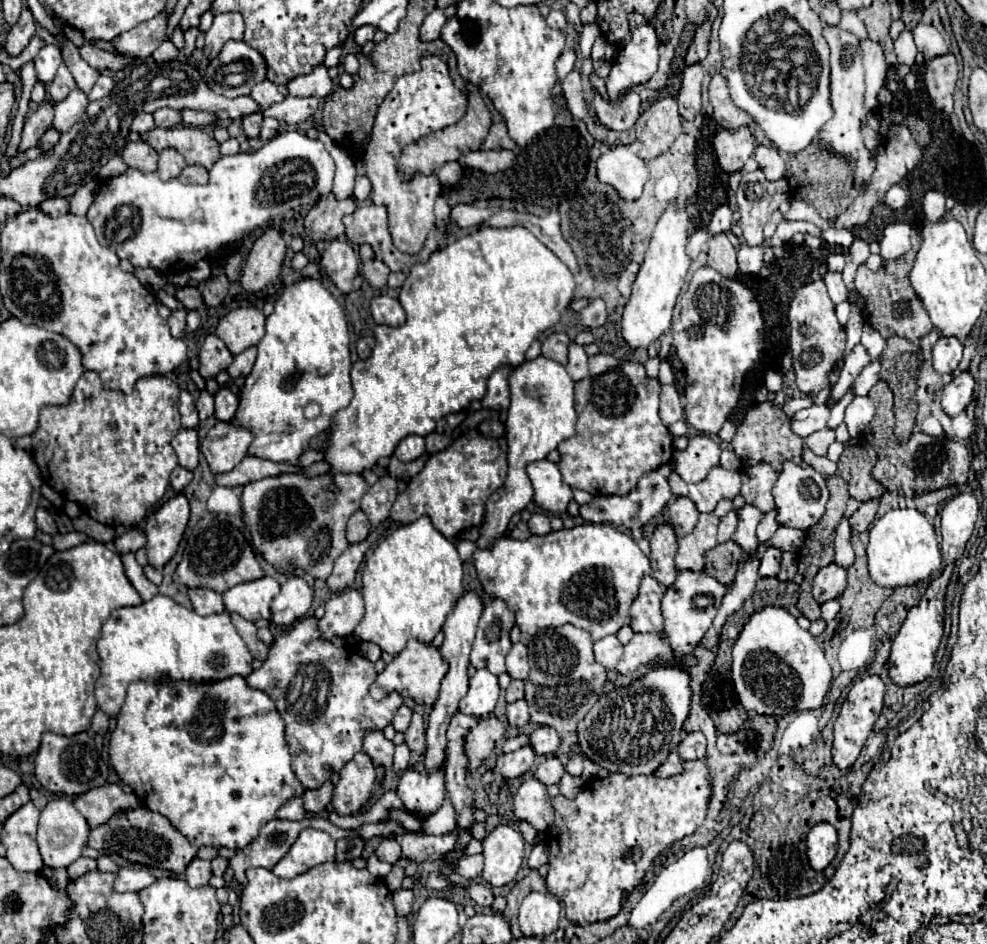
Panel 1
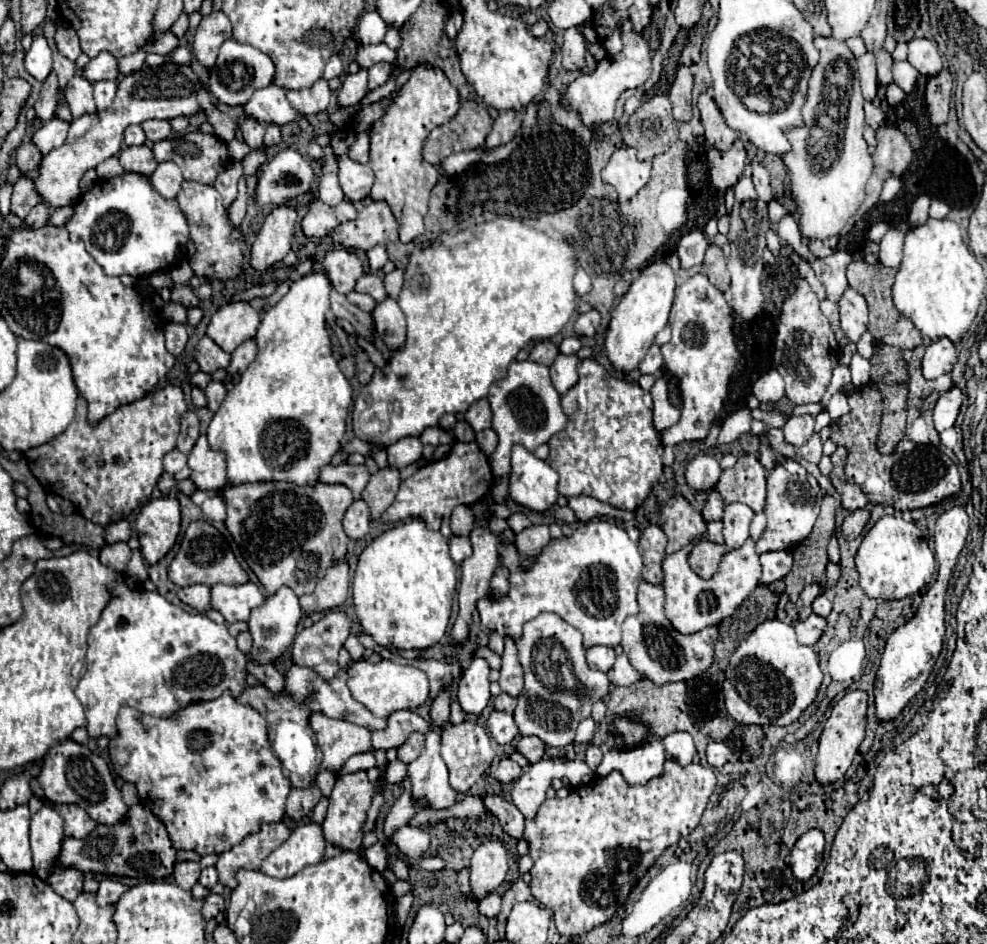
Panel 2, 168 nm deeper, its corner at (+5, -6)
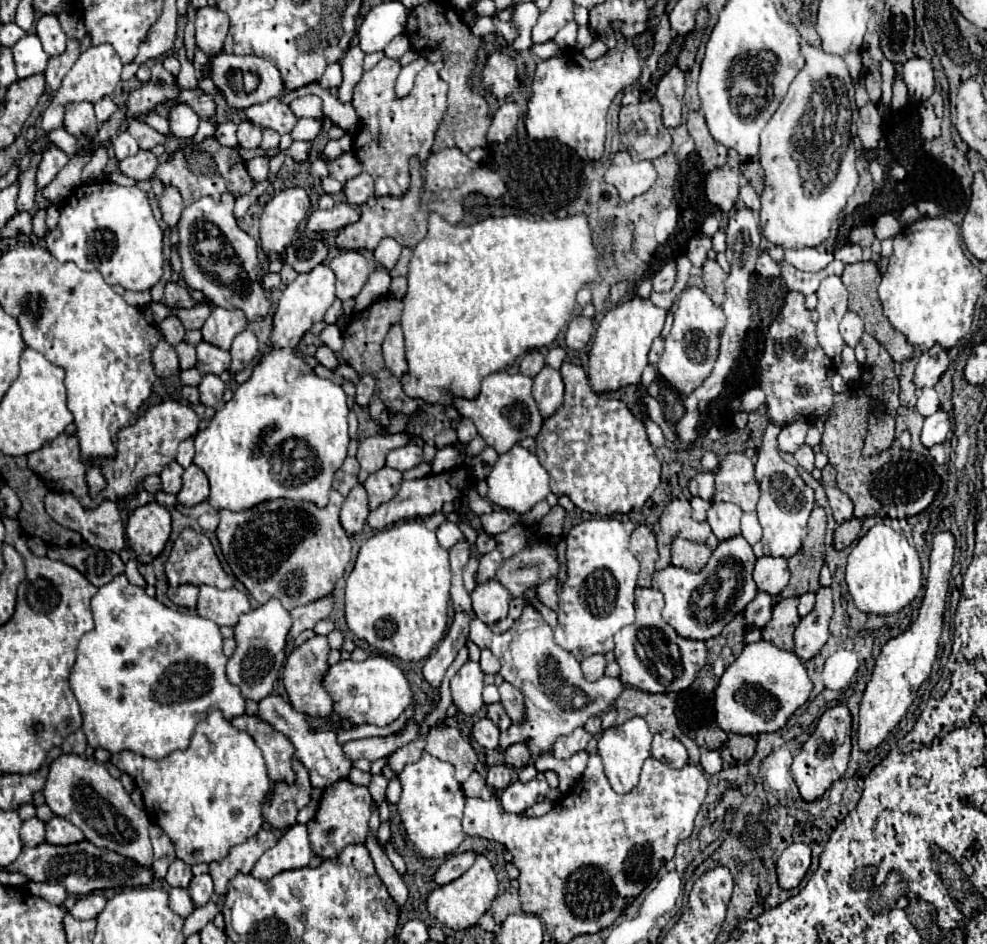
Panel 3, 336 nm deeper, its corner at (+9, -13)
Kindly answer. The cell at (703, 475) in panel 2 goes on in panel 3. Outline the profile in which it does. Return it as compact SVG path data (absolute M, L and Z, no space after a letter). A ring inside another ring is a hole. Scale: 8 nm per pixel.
M702 471L696 477L690 479L690 493L698 495L706 501L712 501L714 495L714 473L712 471Z

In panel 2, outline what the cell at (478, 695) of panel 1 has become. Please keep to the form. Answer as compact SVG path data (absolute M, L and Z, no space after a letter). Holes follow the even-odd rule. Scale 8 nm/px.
M472 658L470 666L464 668L456 690L456 698L464 712L480 716L482 710L486 708L490 700L488 672L490 672L490 666L484 658Z

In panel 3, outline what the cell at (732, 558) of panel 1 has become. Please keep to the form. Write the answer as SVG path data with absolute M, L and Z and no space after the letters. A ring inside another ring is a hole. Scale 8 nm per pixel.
M674 539L672 543L672 563L694 573L700 573L706 567L710 555L712 551L702 543L694 543L688 539Z

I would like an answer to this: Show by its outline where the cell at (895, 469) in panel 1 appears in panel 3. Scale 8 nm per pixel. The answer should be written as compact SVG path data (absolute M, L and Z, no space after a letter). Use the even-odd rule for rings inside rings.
M850 387L846 393L834 395L834 405L826 417L820 419L822 431L822 453L828 455L830 465L836 469L836 483L842 493L846 493L854 503L854 517L864 519L870 515L906 519L918 515L930 507L930 503L940 493L942 479L934 471L928 457L904 451L900 447L890 447L876 457L862 457L862 445L868 429L870 395L860 387Z

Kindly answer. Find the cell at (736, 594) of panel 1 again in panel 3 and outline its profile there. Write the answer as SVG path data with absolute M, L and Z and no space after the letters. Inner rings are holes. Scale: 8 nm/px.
M636 587L636 621L620 629L614 637L616 663L622 669L622 681L648 693L672 693L688 689L704 667L708 651L704 641L680 637L664 619L664 597L658 589Z

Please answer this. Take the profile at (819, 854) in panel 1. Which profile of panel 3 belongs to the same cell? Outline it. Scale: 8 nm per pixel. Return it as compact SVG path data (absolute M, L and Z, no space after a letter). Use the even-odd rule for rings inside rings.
M806 843L790 845L778 859L778 883L782 889L796 889L810 869L810 847Z

